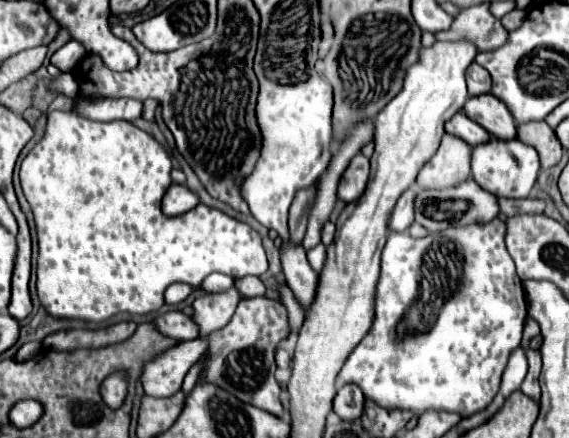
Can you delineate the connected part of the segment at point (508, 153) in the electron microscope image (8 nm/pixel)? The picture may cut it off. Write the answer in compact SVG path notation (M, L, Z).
M493 137L487 145L473 147L471 171L473 179L497 197L527 197L539 175L539 153L529 145L523 145L519 139L503 141Z

